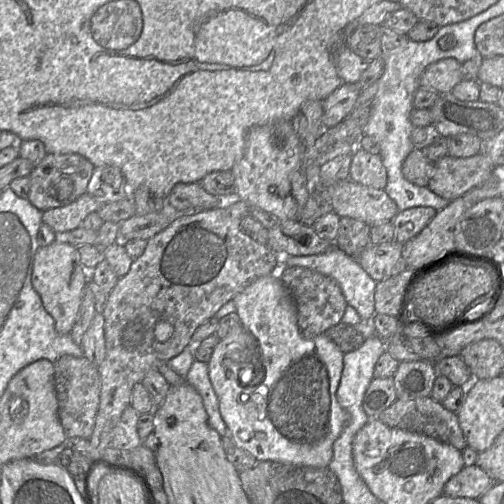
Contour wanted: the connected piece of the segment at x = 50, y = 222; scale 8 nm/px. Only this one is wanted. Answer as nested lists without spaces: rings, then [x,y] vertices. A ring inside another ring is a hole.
[[[84,193],[68,205],[44,211],[42,221],[57,235],[66,235],[80,227],[88,214],[97,212],[103,205],[89,194]]]

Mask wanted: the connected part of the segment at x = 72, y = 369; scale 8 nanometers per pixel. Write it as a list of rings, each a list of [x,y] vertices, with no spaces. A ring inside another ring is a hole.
[[[61,356],[54,366],[54,384],[58,399],[58,415],[67,437],[89,439],[94,430],[100,402],[101,380],[96,367],[86,357]]]

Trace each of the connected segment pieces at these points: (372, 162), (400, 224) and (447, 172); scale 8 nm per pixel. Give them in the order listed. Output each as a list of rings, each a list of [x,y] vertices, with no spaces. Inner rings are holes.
[[[360,146],[355,148],[350,165],[350,179],[365,186],[384,190],[387,171],[380,155],[371,154]]]
[[[412,207],[399,211],[392,220],[395,241],[405,244],[418,235],[436,214],[437,211],[432,207]]]
[[[484,154],[468,158],[445,156],[435,162],[427,187],[449,202],[486,183],[496,166]]]

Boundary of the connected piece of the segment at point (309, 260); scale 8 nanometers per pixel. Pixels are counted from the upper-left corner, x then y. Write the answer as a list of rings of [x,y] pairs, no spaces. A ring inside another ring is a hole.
[[[335,245],[327,252],[318,255],[291,256],[287,254],[284,257],[284,263],[289,268],[304,267],[333,278],[339,284],[347,304],[357,311],[362,321],[371,320],[376,314],[374,296],[377,282],[362,269],[354,258]]]

